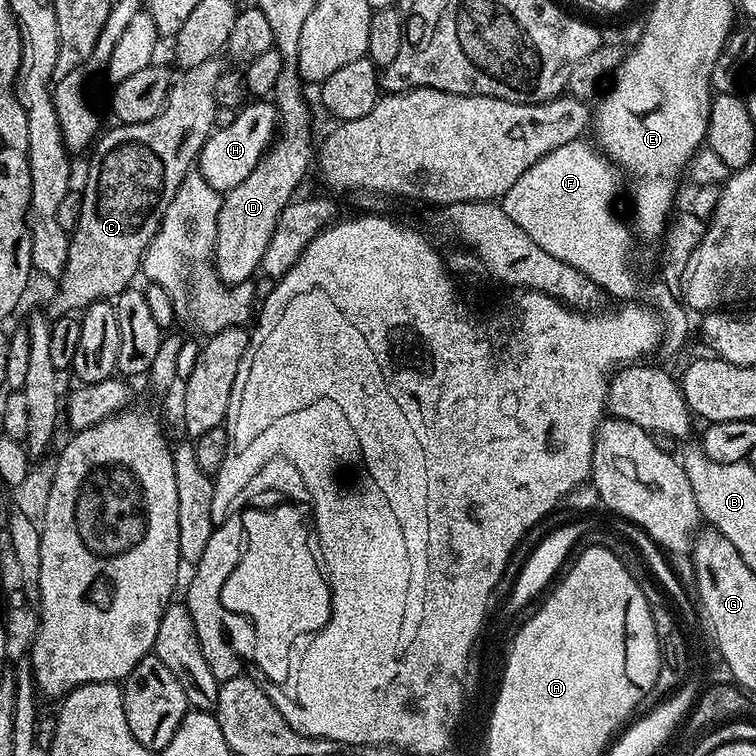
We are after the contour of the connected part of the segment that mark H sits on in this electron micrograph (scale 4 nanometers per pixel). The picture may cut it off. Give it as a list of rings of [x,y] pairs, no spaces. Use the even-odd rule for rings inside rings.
[[[256,98],[245,103],[233,115],[229,124],[219,125],[208,136],[208,141],[202,146],[198,157],[198,171],[214,190],[226,193],[234,190],[238,182],[242,182],[258,166],[258,162],[268,151],[278,132],[278,117],[276,105],[271,99]]]

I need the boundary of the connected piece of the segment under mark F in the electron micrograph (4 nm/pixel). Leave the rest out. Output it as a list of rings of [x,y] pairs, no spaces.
[[[581,138],[566,146],[558,146],[558,150],[550,150],[530,170],[510,186],[510,190],[502,198],[502,207],[510,218],[514,218],[517,226],[522,226],[526,234],[546,254],[554,254],[558,262],[566,262],[566,266],[574,266],[586,278],[590,278],[605,293],[616,297],[616,300],[630,300],[636,292],[636,282],[632,276],[632,240],[634,232],[627,219],[620,220],[616,213],[616,199],[620,196],[620,180],[622,173],[599,147],[587,144]]]

